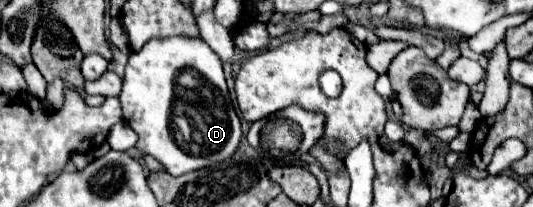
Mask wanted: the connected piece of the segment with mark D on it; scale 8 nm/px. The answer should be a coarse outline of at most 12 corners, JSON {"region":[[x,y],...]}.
{"region":[[199,38],[129,56],[123,118],[172,176],[239,146],[221,60]]}

